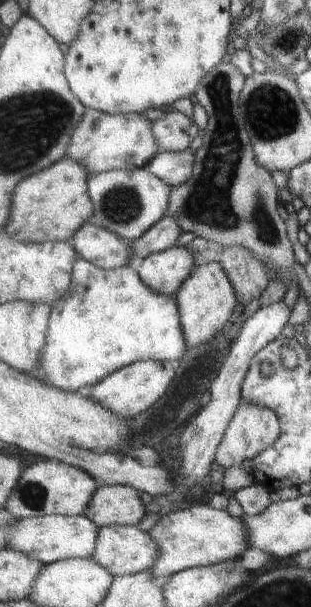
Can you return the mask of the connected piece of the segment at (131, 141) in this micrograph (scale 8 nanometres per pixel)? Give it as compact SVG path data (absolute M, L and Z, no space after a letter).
M88 109L80 127L73 134L67 157L84 165L90 176L116 169L147 167L160 153L153 124L141 113L113 115Z

